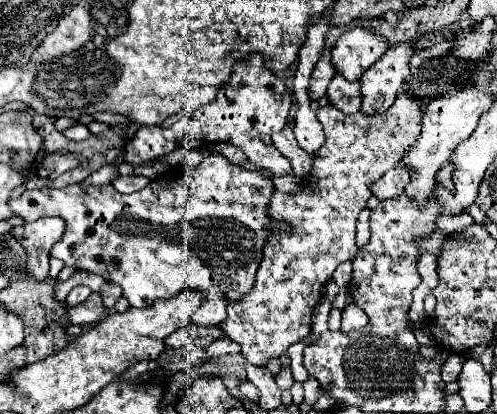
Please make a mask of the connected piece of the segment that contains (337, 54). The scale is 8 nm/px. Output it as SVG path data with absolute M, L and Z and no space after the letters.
M351 28L339 36L331 50L331 64L345 80L359 80L363 72L387 52L387 48L389 46L383 36L377 36L371 30Z

